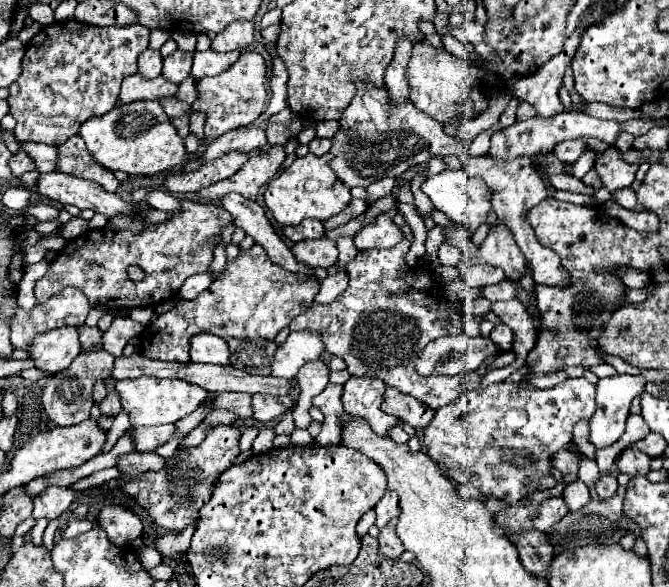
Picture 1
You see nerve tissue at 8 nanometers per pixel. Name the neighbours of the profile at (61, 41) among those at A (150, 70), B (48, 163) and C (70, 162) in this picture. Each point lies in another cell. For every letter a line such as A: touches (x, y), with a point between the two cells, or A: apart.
A: touches (138, 57)
B: touches (39, 142)
C: touches (67, 139)

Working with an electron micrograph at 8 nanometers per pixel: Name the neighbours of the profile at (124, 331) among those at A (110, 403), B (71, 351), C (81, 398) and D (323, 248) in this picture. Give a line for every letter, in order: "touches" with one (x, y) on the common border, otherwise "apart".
A: apart
B: apart
C: touches (108, 352)
D: apart

